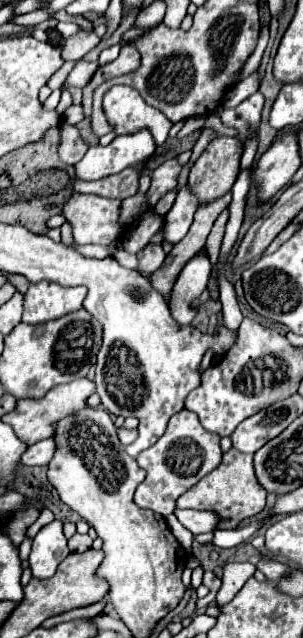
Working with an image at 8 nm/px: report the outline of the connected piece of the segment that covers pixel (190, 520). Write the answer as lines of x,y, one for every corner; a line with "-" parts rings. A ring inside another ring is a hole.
175,508
175,516
195,536
201,532
217,530
217,522
221,520
217,516
217,512
209,512
209,510
179,510
179,508

